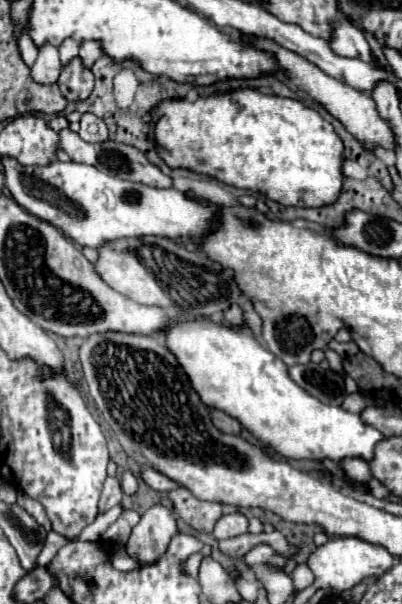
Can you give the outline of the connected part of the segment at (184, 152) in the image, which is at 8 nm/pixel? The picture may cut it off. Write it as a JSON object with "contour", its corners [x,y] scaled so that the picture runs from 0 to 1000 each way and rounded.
{"contour":[[[582,147],[577,154],[537,154],[537,157],[512,157],[512,161],[493,161],[488,167],[468,167],[468,164],[408,164],[383,177],[388,187],[388,200],[383,207],[373,204],[373,217],[368,217],[368,230],[383,237],[388,253],[398,257],[398,263],[428,276],[428,280],[468,280],[483,286],[502,286],[502,290],[522,290],[562,306],[577,310],[597,310],[597,313],[622,313],[622,316],[642,316],[662,326],[672,326],[687,336],[701,339],[731,339],[731,343],[801,343],[801,339],[821,339],[836,333],[836,323],[846,323],[846,306],[851,306],[851,283],[846,283],[846,270],[856,263],[856,240],[846,233],[846,227],[831,220],[826,207],[816,200],[806,200],[781,180],[761,177],[751,167],[736,164],[711,164],[697,157],[657,157],[637,147]]]}

